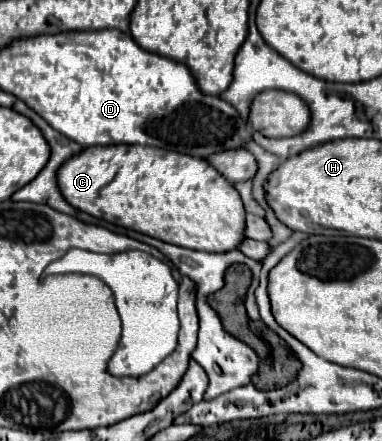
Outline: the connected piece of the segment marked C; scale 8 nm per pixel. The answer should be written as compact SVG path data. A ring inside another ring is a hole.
M110 144L90 146L68 158L56 174L58 190L74 208L112 222L116 226L142 232L168 244L204 252L226 252L238 248L242 240L242 222L246 212L236 188L226 182L202 158L192 158L174 150L142 146L142 144Z

